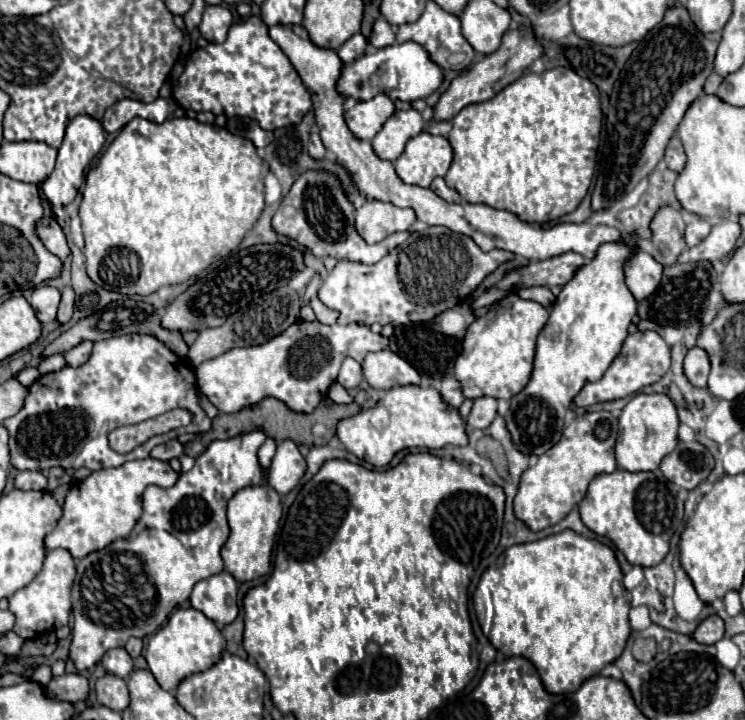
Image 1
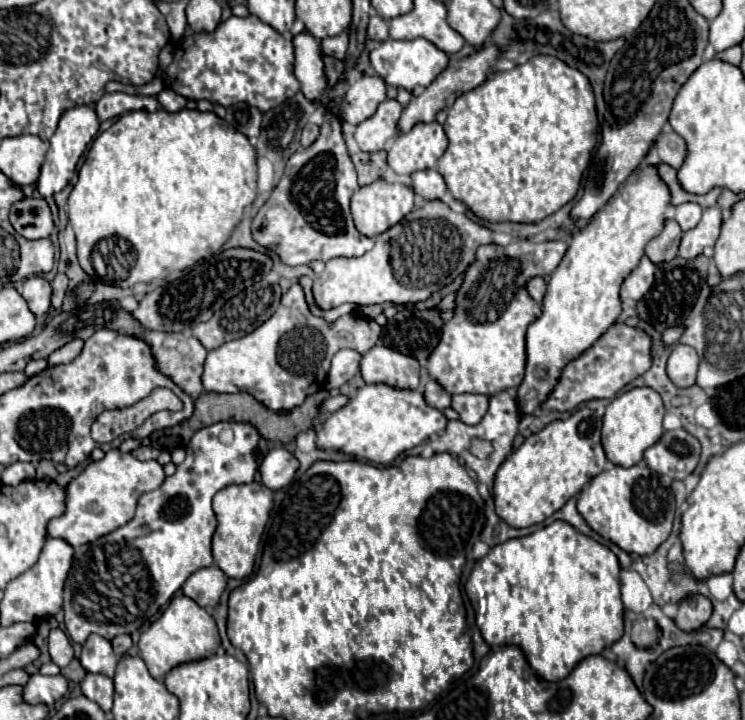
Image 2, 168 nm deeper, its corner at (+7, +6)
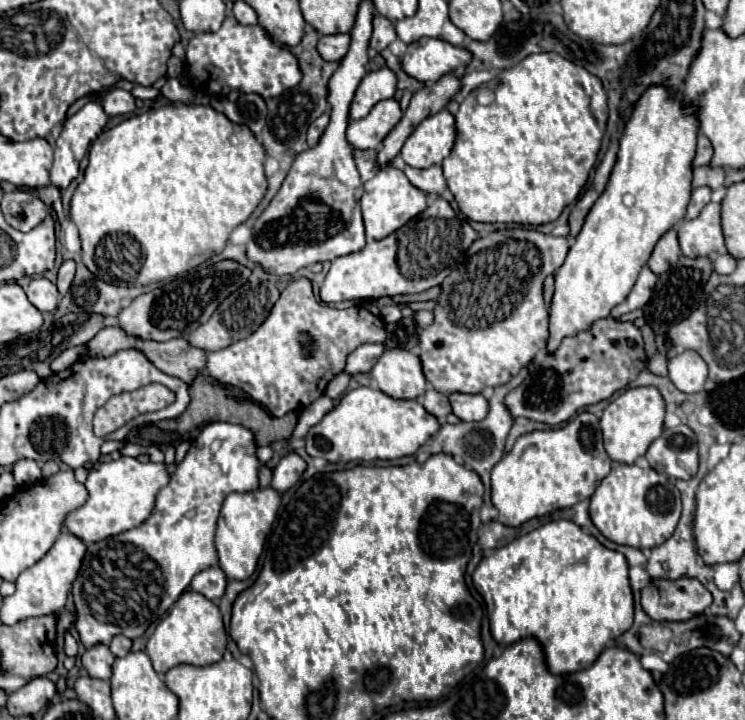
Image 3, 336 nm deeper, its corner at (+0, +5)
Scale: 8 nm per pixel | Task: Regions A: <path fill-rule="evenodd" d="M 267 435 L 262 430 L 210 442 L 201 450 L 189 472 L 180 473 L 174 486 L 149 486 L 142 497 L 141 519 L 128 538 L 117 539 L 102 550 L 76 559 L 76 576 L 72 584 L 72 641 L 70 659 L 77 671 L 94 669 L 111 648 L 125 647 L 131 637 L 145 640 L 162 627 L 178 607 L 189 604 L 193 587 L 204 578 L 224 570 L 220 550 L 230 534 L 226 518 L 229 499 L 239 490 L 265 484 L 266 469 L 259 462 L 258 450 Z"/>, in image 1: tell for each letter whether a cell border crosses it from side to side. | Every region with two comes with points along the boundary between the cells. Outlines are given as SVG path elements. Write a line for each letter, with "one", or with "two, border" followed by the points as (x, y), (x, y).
A: one

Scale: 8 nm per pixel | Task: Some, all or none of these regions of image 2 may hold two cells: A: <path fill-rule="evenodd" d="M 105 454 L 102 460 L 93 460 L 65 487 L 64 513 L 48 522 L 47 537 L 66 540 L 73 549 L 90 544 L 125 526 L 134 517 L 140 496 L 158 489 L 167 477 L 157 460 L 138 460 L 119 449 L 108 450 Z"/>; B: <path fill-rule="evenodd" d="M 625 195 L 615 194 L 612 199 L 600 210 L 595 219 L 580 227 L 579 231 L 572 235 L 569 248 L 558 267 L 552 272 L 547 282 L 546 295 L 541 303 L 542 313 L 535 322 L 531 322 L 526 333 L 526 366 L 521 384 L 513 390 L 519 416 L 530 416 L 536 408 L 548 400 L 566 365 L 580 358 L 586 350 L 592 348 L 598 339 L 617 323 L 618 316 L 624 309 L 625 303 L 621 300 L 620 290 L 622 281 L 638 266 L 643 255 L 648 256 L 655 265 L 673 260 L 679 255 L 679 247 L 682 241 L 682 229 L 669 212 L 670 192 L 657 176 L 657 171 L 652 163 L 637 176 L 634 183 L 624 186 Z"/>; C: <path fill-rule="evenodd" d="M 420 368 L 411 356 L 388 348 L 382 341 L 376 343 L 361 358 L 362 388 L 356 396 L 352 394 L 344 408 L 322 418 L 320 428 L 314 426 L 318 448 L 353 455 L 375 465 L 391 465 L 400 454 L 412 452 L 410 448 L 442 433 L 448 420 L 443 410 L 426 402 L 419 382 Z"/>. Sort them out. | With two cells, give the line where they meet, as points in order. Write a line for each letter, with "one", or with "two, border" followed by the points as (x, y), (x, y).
A: one
B: two, border (666, 215), (659, 232), (644, 247), (645, 254)
C: two, border (362, 384), (382, 382), (401, 388), (420, 388)

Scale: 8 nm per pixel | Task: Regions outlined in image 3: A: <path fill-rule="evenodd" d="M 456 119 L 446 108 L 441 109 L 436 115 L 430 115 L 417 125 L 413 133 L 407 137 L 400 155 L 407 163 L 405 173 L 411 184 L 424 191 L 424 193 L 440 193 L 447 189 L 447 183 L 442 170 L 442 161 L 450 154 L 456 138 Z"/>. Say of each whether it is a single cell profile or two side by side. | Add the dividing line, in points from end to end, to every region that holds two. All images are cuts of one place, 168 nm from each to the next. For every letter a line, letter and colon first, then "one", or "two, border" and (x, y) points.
A: two, border (407, 165), (416, 168), (423, 168), (432, 164), (439, 164), (441, 166)

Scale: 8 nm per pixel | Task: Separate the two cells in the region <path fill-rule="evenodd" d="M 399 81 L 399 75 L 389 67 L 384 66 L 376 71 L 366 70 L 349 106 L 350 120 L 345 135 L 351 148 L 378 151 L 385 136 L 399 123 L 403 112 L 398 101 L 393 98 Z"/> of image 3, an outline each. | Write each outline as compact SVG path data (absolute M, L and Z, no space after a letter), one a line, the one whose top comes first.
M384 66L376 71L367 69L349 106L350 120L362 119L379 101L392 99L399 81L399 75L389 67Z
M394 98L385 99L375 104L362 119L349 120L345 133L349 146L355 150L378 151L385 136L403 116L399 106Z

